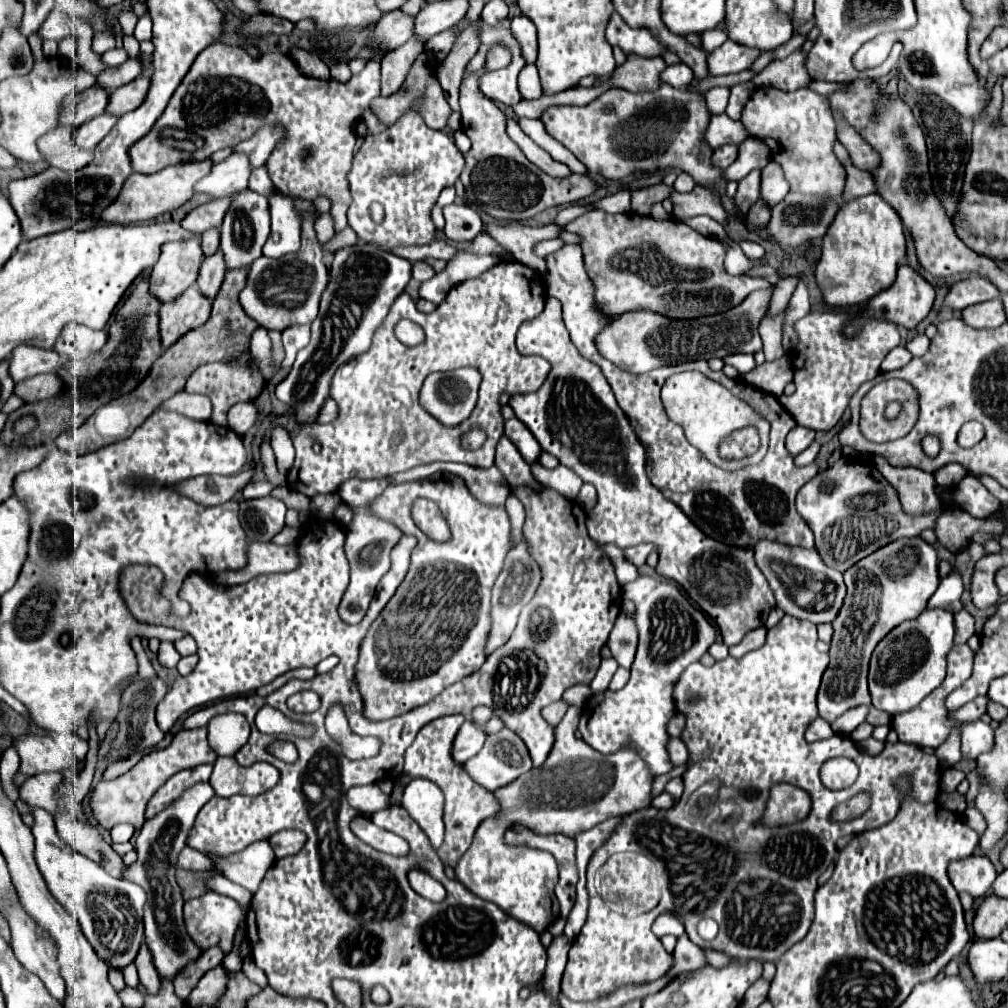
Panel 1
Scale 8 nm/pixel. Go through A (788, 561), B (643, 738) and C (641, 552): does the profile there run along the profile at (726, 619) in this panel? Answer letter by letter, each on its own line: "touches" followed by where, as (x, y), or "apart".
A: touches (765, 578)
B: touches (689, 598)
C: touches (642, 543)

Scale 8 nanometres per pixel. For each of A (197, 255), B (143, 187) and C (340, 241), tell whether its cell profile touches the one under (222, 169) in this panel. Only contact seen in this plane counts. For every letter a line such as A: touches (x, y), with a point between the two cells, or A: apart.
A: apart
B: touches (202, 178)
C: apart

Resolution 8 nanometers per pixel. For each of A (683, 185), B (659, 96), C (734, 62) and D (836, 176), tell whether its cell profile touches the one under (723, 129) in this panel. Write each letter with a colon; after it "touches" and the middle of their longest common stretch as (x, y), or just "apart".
A: apart
B: touches (705, 133)
C: apart
D: touches (745, 127)

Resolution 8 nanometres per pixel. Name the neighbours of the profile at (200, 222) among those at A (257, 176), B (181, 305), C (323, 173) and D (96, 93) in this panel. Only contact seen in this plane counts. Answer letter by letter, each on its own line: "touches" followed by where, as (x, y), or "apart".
A: apart
B: apart
C: apart
D: apart

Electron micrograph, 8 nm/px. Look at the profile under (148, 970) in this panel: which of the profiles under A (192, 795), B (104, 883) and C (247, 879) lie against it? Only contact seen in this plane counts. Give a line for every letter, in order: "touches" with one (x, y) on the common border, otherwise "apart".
A: touches (152, 961)
B: touches (138, 952)
C: apart

